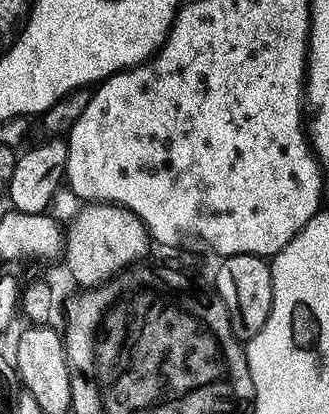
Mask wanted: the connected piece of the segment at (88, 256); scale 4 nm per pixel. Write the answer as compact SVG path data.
M84 203L79 207L76 218L66 225L62 261L74 276L84 277L85 286L102 285L143 258L146 230L138 215L111 203Z

